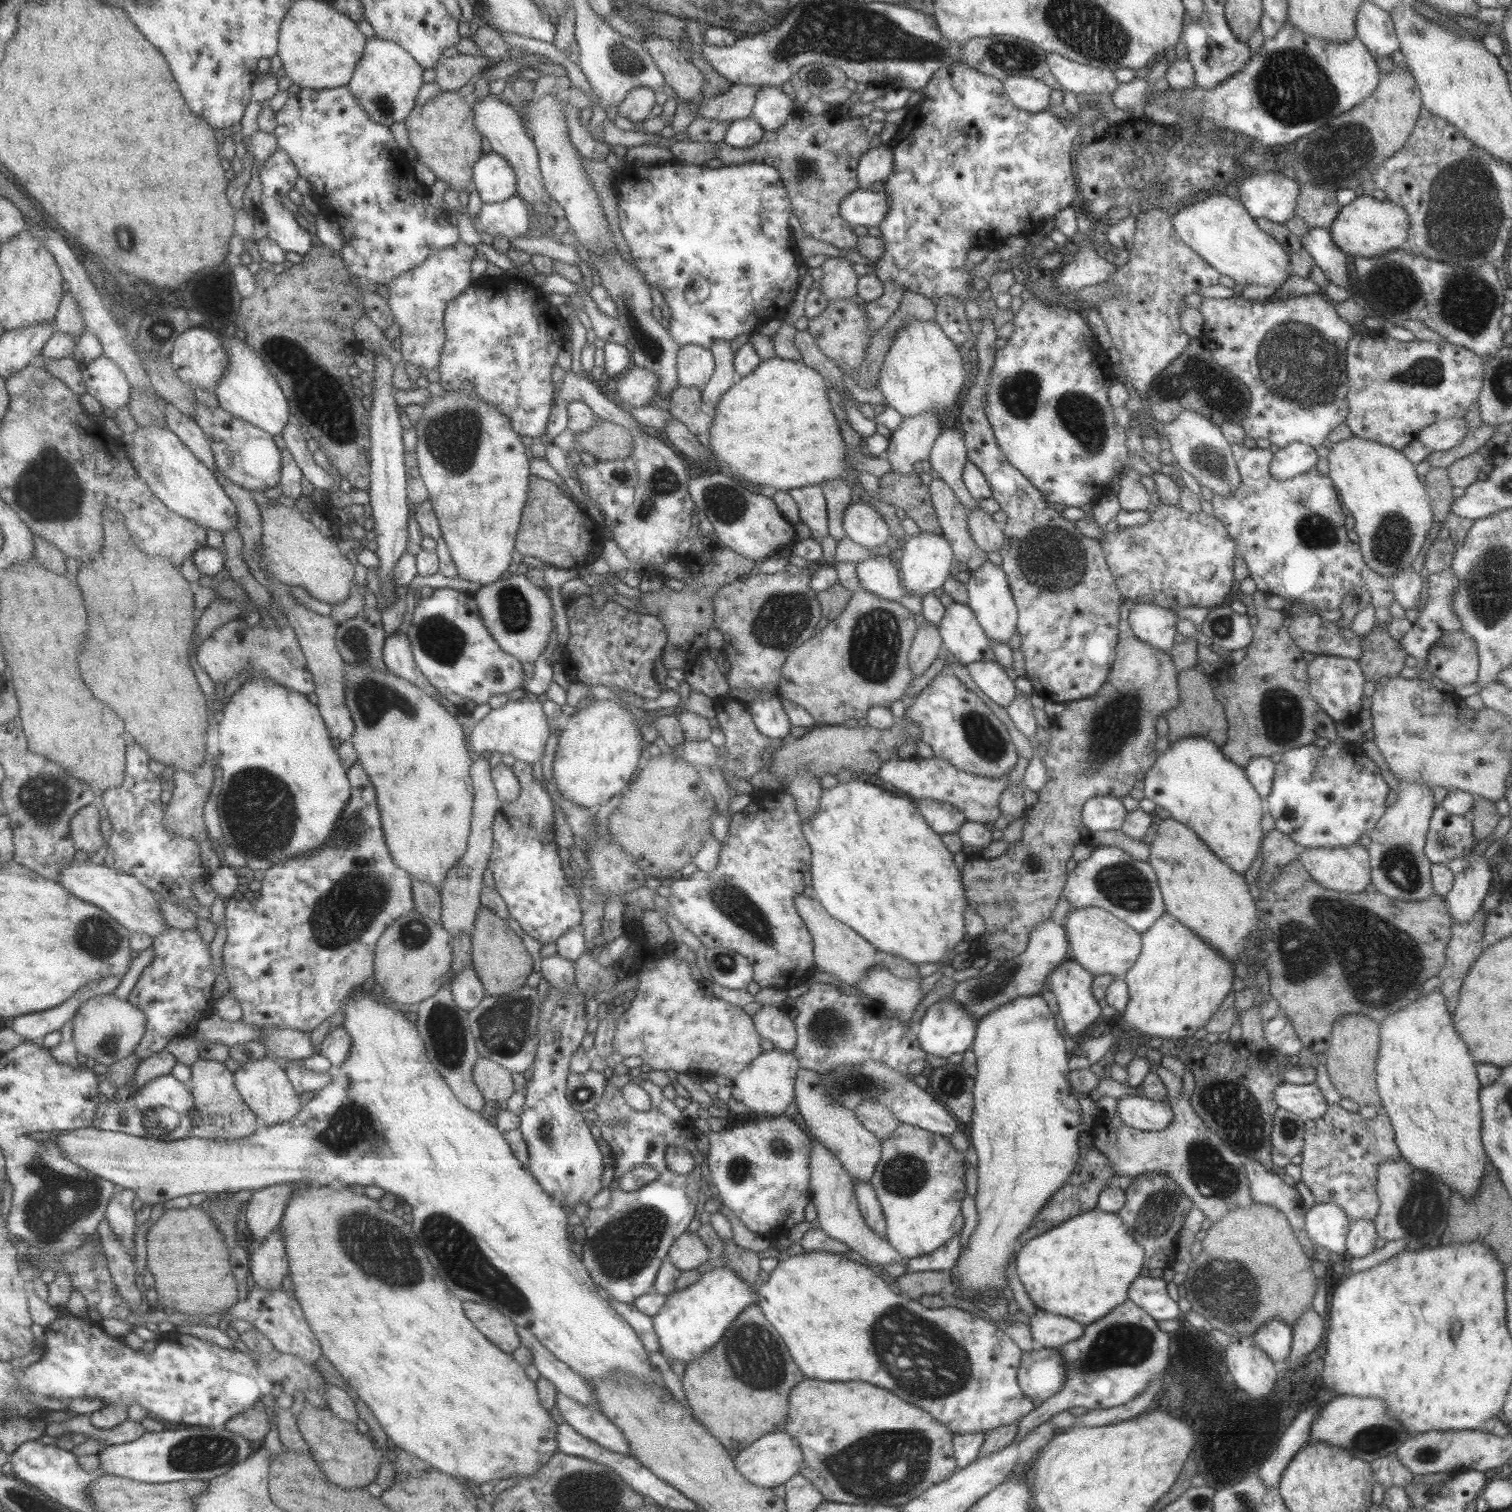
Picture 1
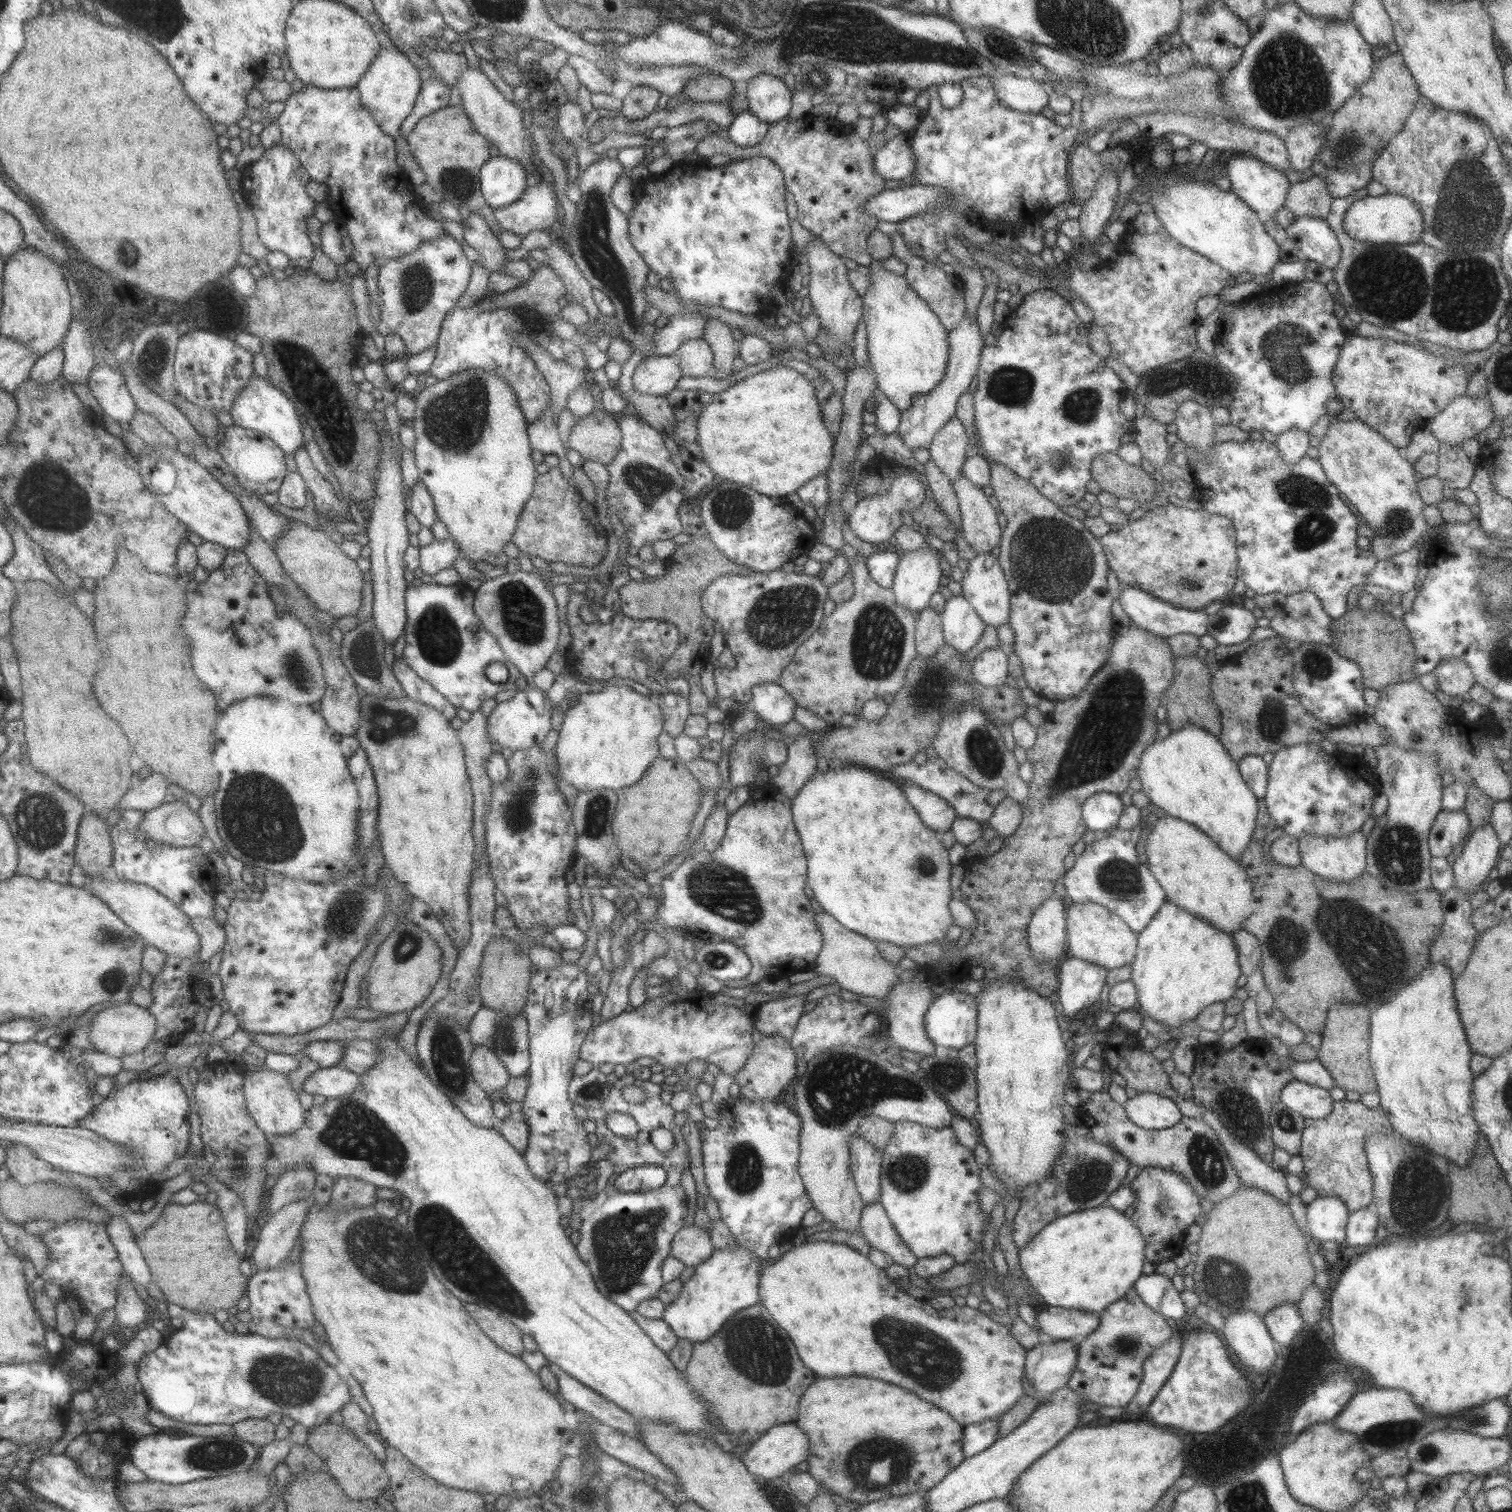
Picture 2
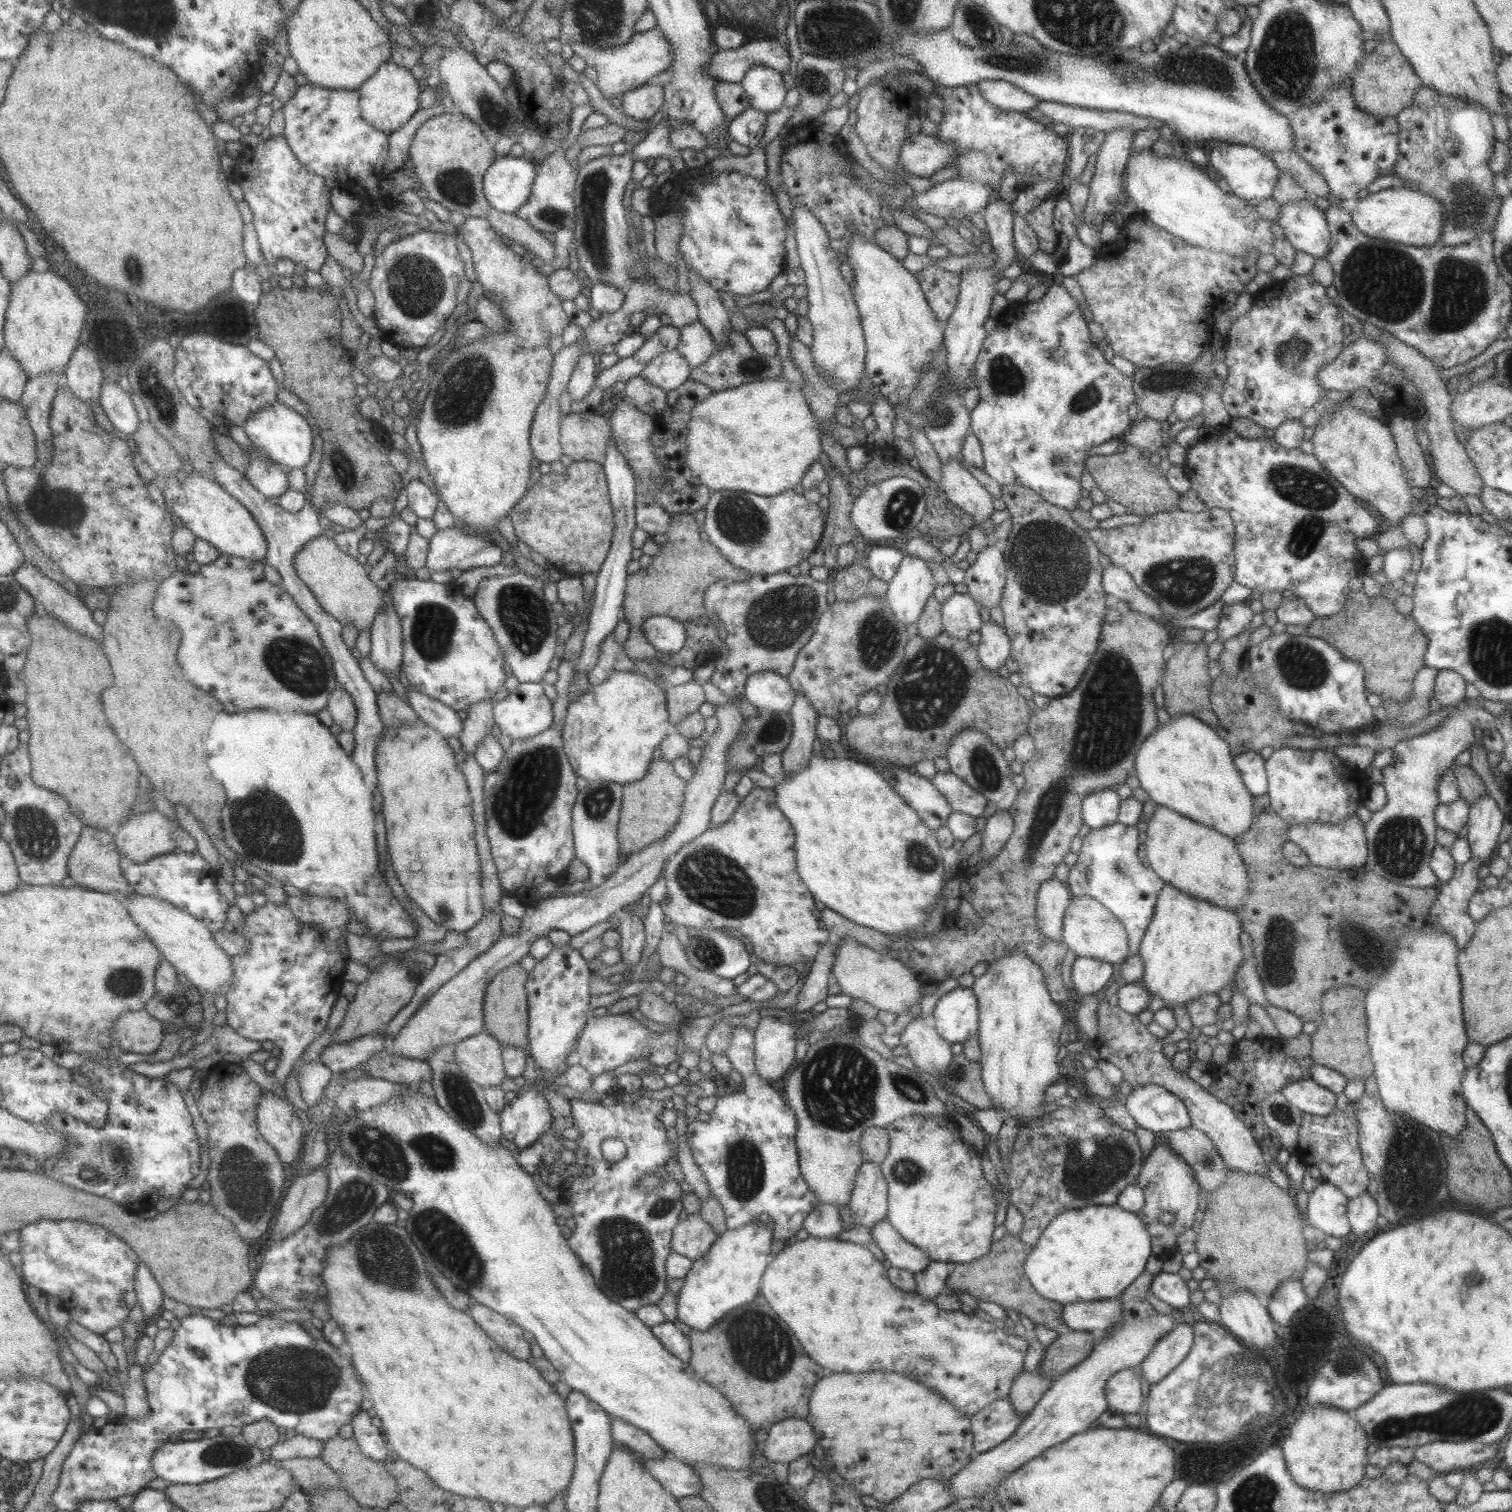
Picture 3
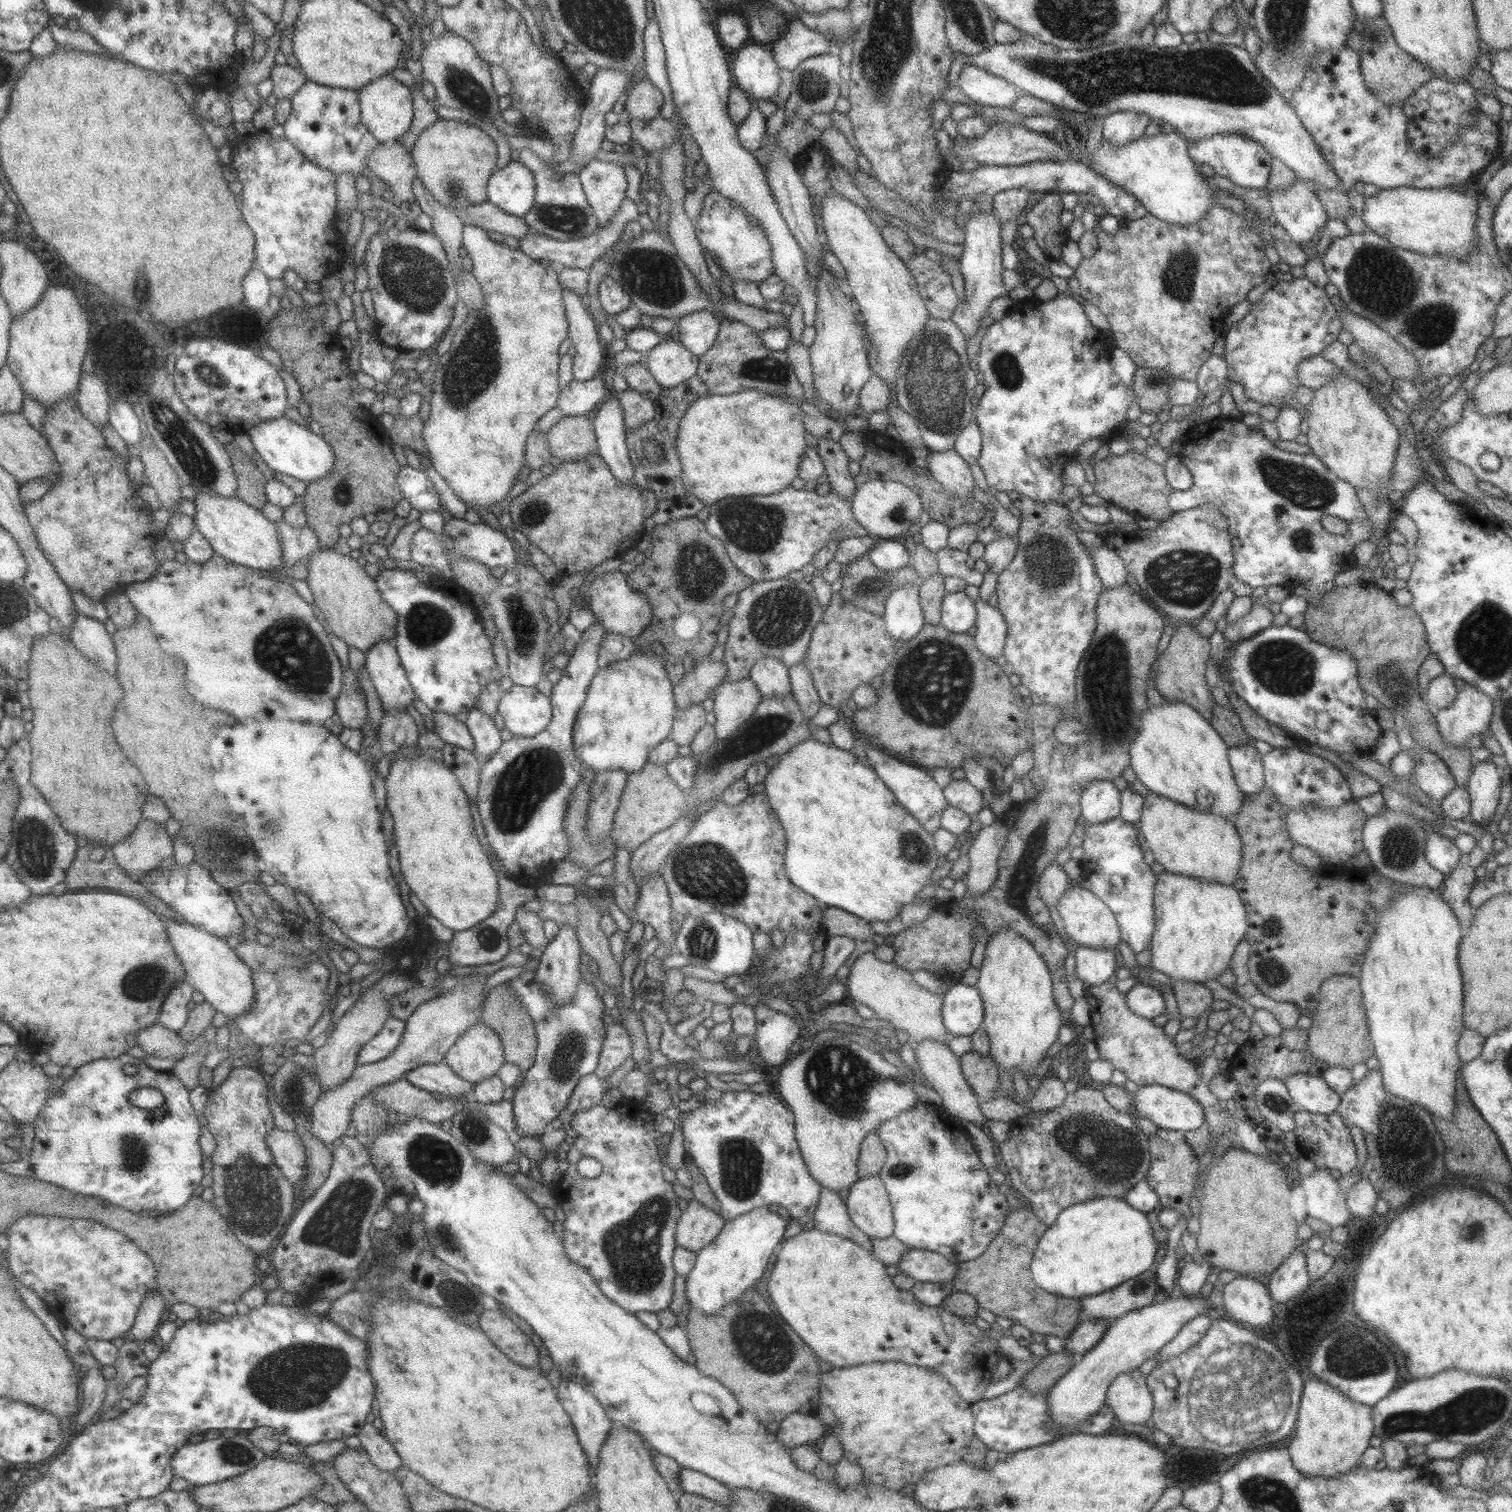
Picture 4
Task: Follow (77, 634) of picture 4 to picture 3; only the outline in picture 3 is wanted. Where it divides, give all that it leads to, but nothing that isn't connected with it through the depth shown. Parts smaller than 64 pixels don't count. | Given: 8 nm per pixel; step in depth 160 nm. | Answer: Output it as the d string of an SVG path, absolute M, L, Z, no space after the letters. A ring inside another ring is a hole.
M30 561L23 563L13 575L17 582L20 582L21 586L24 586L37 600L37 604L43 612L60 618L80 633L88 634L91 638L97 640L103 640L104 625L99 625L93 620L92 609L85 604L85 601L79 595L69 592L60 582L49 578L49 575L46 575Z

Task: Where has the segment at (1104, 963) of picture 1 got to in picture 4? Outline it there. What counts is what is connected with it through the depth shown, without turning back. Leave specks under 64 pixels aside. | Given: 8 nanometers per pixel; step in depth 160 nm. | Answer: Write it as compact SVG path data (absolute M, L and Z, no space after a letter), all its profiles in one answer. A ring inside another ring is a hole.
M1072 884L1059 898L1056 910L1063 922L1063 927L1069 939L1077 946L1095 950L1113 950L1119 944L1119 928L1110 908L1092 892Z

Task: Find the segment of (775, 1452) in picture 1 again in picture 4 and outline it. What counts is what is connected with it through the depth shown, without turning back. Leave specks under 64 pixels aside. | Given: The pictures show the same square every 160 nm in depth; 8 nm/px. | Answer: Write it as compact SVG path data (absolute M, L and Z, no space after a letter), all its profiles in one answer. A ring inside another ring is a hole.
M813 1412L791 1413L779 1422L776 1439L783 1448L790 1450L802 1444L814 1444L825 1430L824 1424L814 1417Z

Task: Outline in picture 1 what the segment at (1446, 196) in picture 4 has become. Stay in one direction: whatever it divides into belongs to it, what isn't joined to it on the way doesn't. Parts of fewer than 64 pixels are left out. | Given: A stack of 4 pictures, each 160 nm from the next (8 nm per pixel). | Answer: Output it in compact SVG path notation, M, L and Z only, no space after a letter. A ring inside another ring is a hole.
M1371 195L1357 196L1350 204L1340 208L1337 217L1329 225L1331 241L1345 255L1373 258L1387 251L1399 250L1409 232L1408 215L1397 205L1377 201Z

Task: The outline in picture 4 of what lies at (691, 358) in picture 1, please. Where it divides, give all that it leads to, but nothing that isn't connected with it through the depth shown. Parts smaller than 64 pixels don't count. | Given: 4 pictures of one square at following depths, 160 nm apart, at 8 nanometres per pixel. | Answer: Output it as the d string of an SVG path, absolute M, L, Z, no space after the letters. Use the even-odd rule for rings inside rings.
M704 309L685 314L677 323L677 341L694 356L700 357L714 342L721 316Z

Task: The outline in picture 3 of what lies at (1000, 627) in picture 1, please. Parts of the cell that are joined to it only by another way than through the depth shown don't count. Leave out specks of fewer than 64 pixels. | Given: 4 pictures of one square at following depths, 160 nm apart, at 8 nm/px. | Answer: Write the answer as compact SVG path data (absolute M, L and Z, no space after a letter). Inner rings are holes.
M991 543L976 553L975 560L964 570L966 592L978 606L989 609L1000 606L1006 569L1004 564L1002 546Z

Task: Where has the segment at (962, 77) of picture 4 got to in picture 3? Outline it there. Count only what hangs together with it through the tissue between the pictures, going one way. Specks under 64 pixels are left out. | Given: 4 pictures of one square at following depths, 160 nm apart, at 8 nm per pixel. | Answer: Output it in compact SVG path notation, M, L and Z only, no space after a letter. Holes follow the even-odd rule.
M980 80L976 87L983 98L999 110L1022 113L1035 109L1040 103L1036 96L1004 80Z

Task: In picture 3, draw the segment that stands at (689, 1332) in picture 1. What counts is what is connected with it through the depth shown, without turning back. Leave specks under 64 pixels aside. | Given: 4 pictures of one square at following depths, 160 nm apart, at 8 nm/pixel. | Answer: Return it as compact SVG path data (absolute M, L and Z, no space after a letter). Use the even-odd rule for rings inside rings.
M760 1220L720 1234L701 1258L692 1261L677 1293L676 1319L703 1332L733 1308L751 1302L760 1292L763 1272L770 1263L772 1232L769 1224Z

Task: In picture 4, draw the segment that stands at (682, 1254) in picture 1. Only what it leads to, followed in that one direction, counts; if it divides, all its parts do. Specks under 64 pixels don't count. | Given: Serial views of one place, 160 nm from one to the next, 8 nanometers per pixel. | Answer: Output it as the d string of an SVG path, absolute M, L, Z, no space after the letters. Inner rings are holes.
M691 1199L677 1219L675 1244L691 1252L699 1252L719 1234L725 1220L699 1202Z

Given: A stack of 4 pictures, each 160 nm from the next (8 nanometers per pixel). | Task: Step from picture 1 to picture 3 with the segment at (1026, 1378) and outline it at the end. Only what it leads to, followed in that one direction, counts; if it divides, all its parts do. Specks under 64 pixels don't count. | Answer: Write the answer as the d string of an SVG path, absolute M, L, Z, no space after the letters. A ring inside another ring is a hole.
M1069 1331L1067 1335L1057 1335L1044 1347L1043 1358L1037 1367L1038 1374L1046 1376L1050 1382L1065 1374L1090 1354L1098 1335L1094 1332Z

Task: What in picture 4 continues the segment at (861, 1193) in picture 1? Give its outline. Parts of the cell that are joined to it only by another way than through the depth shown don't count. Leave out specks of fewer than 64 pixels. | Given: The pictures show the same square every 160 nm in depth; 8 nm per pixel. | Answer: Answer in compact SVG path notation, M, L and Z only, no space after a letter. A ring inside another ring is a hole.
M909 1247L900 1257L897 1263L898 1272L907 1274L919 1282L952 1282L952 1278L958 1274L955 1263L949 1263L947 1258L930 1250L914 1249Z

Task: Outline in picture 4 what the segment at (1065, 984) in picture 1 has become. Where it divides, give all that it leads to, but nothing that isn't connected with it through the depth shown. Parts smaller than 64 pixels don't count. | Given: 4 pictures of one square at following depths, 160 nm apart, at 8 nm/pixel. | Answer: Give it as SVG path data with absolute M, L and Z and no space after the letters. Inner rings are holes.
M1078 946L1074 950L1075 974L1085 986L1095 986L1109 980L1115 972L1113 950L1095 950Z

